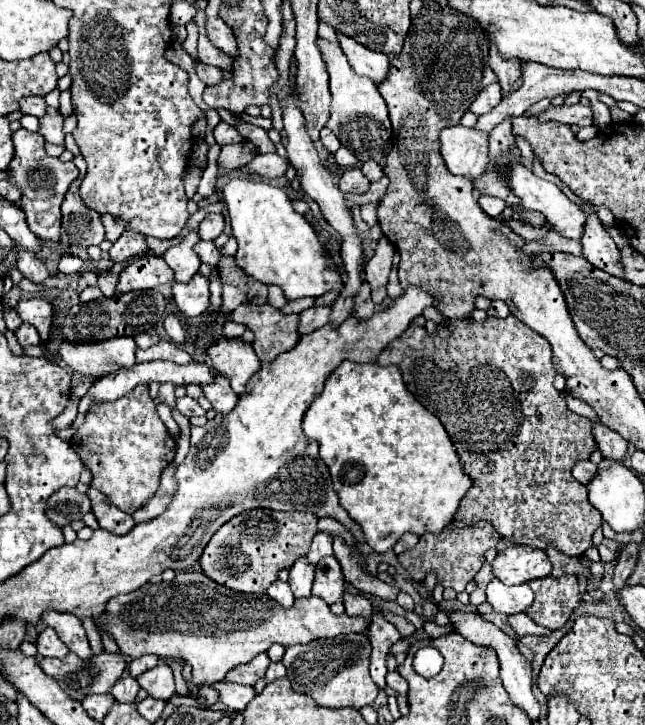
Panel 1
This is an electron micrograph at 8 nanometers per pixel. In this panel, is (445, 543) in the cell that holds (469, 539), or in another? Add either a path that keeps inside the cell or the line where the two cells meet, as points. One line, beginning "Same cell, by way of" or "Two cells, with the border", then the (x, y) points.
Same cell, by way of (457, 547)

